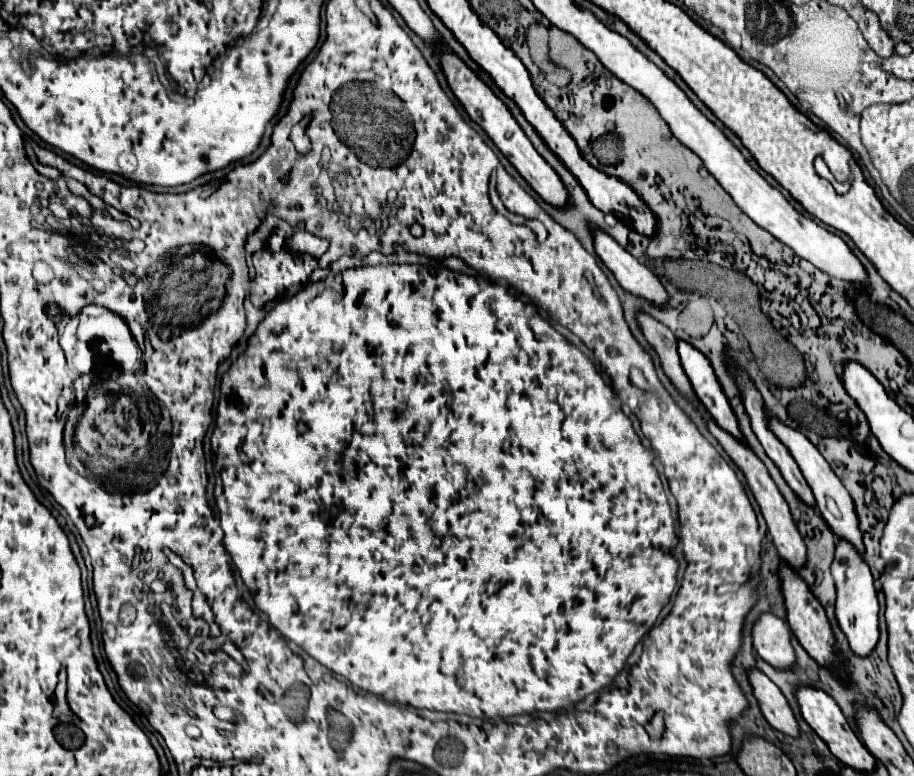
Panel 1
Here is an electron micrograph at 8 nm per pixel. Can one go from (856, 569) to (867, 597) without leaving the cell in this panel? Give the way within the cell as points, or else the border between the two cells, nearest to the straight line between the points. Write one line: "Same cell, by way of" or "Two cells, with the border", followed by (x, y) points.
Same cell, by way of (860, 583)

